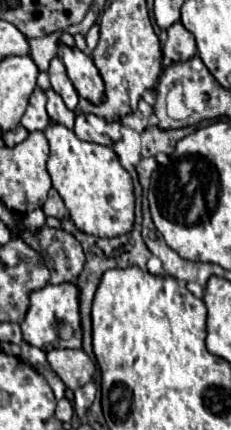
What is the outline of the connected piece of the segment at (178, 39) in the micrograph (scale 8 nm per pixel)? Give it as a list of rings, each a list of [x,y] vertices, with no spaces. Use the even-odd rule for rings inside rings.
[[[176,21],[166,33],[168,33],[168,37],[166,37],[166,43],[162,49],[166,59],[186,61],[196,55],[196,41],[194,41],[192,33],[180,21]]]

